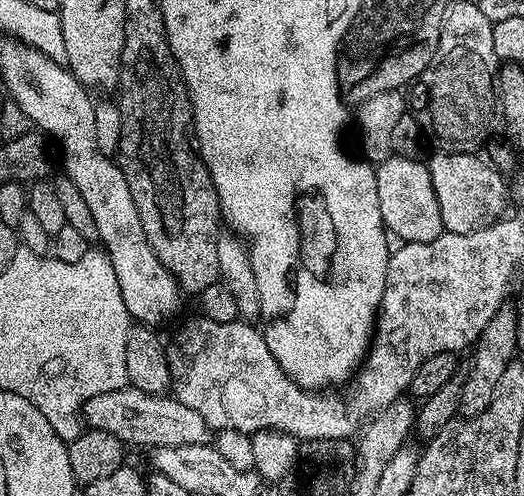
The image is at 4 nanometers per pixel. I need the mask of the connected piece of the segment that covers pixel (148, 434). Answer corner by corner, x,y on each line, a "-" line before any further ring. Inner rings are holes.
132,387
103,391
103,395
87,399
83,406
83,421
88,428
107,431
129,447
182,447
188,444
208,445
211,441
211,430
203,415
191,411
191,407
183,407
183,403
171,395
144,393

